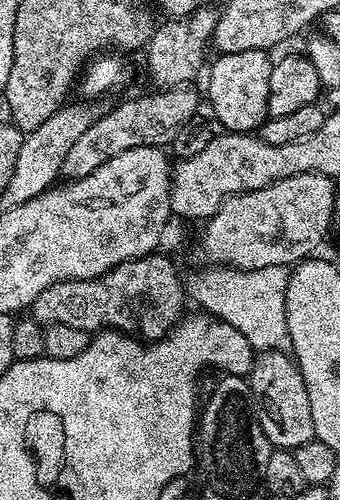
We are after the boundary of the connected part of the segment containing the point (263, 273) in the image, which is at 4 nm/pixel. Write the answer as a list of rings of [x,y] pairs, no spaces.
[[[211,265],[210,270],[202,270],[191,282],[188,282],[188,294],[191,299],[199,302],[201,309],[215,318],[224,320],[240,332],[254,346],[255,351],[282,350],[289,347],[288,324],[286,323],[286,280],[287,267],[269,266],[255,270],[235,270],[233,266]]]

